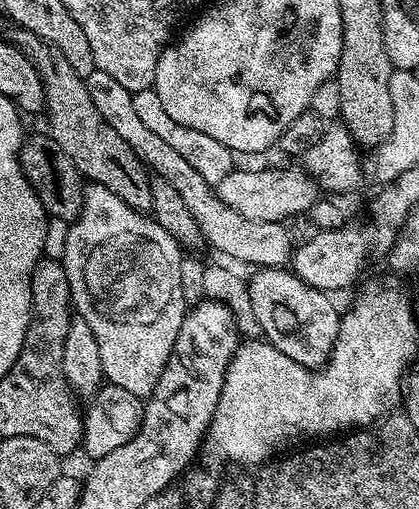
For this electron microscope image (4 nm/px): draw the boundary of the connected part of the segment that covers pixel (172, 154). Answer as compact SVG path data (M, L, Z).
M153 135L153 157L146 157L143 163L154 176L166 179L181 194L185 207L189 207L189 215L197 221L197 227L201 227L201 235L208 246L212 245L217 252L235 261L258 267L275 267L288 260L287 233L280 222L245 219L245 215L221 203L213 186L201 179L201 174L193 171L192 165L174 147L169 147L165 139Z

